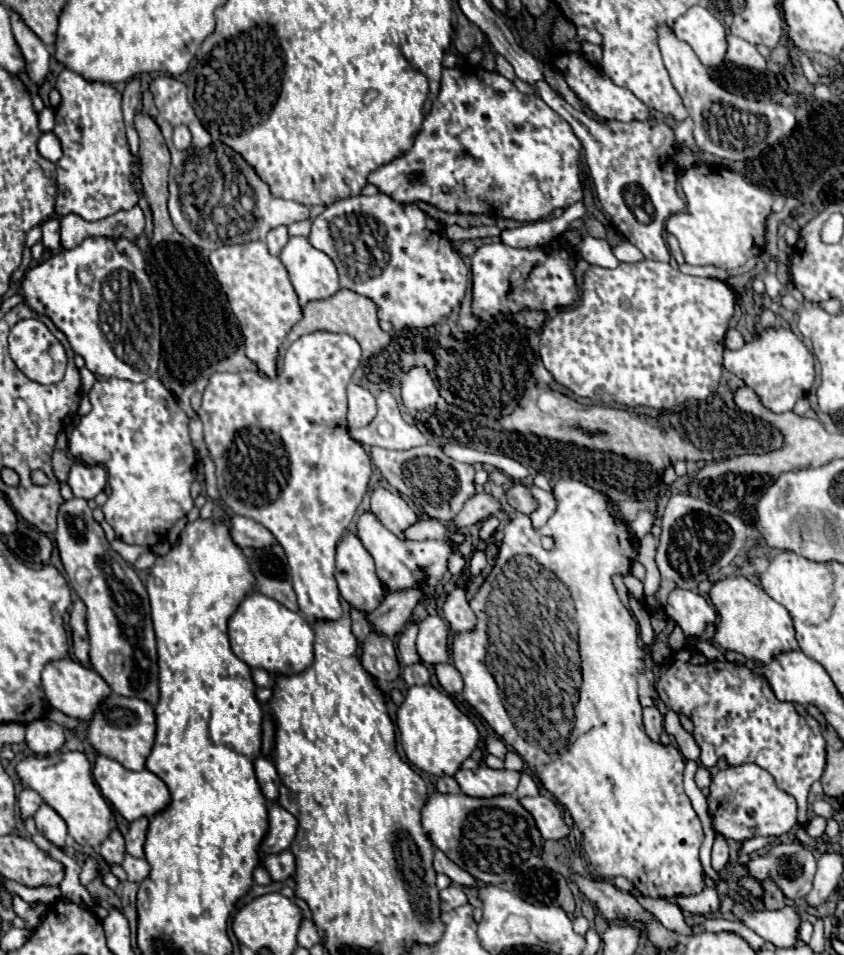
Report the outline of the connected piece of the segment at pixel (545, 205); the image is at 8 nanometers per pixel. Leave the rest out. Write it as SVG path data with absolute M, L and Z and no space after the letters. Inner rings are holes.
M460 64L456 68L444 68L440 94L424 118L414 146L368 174L368 184L402 206L426 202L446 214L490 212L496 218L536 222L556 208L566 208L582 200L582 184L578 178L580 150L582 144L572 126L546 106L540 96L518 92L516 86L498 72L488 72L478 64Z

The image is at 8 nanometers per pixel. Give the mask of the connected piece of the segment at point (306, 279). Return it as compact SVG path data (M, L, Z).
M290 238L280 254L280 260L286 266L302 304L330 298L340 290L334 262L324 252L316 250L308 238Z

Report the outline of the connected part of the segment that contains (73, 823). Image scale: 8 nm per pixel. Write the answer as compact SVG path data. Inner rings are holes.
M62 752L62 754L58 754L58 758L56 758L56 754L42 756L42 758L40 758L40 756L26 756L26 758L22 758L22 760L16 764L16 774L18 774L18 778L20 778L20 782L22 782L24 786L28 786L28 788L32 788L34 792L38 792L40 798L42 798L50 808L54 808L54 810L60 814L60 818L62 818L62 820L66 822L66 826L68 826L68 834L70 834L78 844L82 844L82 846L100 846L102 840L108 838L108 832L116 826L114 816L112 816L112 810L110 810L106 798L100 794L98 786L96 786L94 780L92 780L92 766L90 766L88 758L86 758L82 752Z

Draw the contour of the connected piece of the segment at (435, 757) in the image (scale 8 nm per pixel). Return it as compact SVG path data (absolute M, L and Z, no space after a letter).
M430 684L412 686L408 690L398 708L398 730L408 762L432 776L456 774L460 764L474 752L480 738L476 726L456 708L456 704Z

